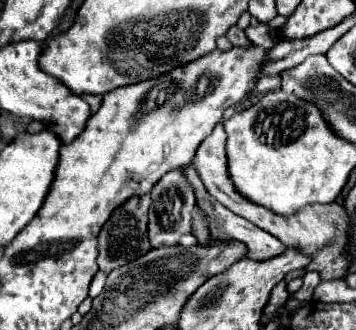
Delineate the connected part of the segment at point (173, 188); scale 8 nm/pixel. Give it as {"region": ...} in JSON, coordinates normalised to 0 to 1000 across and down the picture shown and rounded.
{"region":[[[503,512],[492,518],[475,518],[469,530],[458,530],[435,567],[424,573],[424,670],[419,670],[419,688],[413,688],[413,718],[419,718],[419,736],[430,748],[469,748],[469,742],[497,742],[503,718],[514,706],[531,706],[542,688],[542,633],[548,633],[548,597],[542,597],[542,567],[520,548],[520,536],[508,530]]]}

